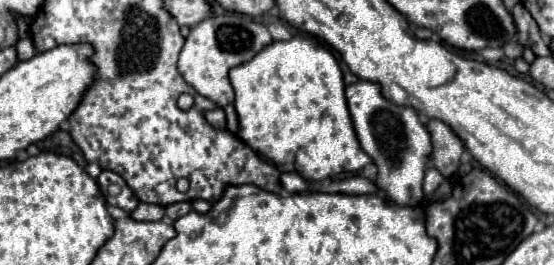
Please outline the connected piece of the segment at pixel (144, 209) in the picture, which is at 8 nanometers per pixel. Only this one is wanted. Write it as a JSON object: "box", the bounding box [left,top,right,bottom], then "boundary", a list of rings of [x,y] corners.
{"box":[130,202,164,222],"boundary":[[[140,202],[138,208],[130,214],[134,220],[144,220],[144,222],[154,222],[154,220],[160,220],[164,216],[164,208],[158,206],[158,204],[146,204],[146,202]]]}

